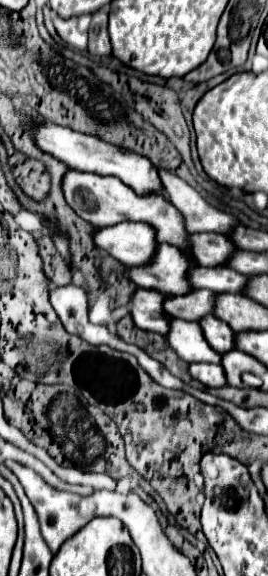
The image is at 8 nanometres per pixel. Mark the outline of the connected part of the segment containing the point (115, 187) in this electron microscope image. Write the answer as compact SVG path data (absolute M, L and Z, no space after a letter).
M68 171L62 183L64 197L68 205L86 221L98 225L98 227L108 227L108 225L118 225L122 221L144 221L154 225L158 229L158 241L174 245L182 251L190 249L188 241L188 229L184 215L172 207L170 201L158 197L158 195L146 195L138 197L128 185L118 181L118 177L102 177L96 173L80 173L80 171Z

